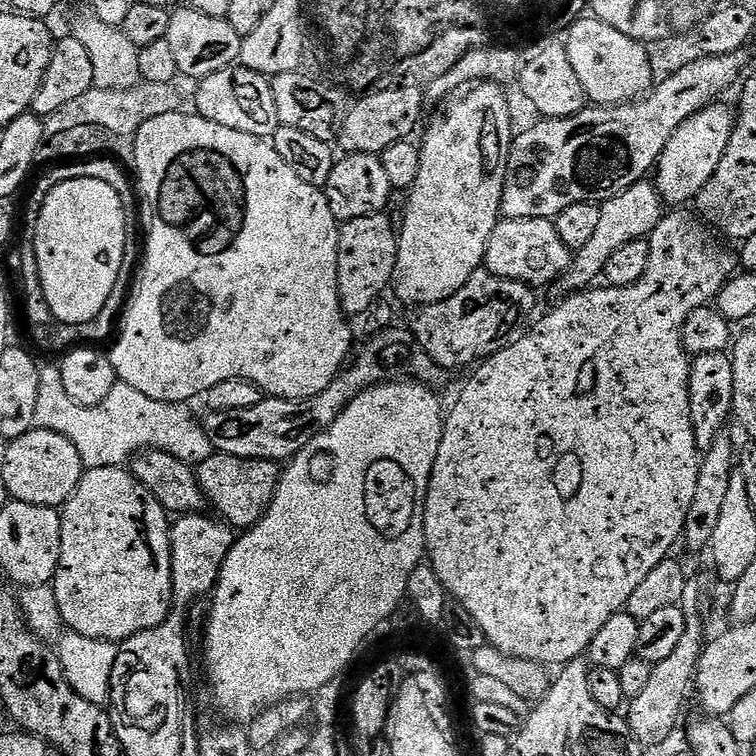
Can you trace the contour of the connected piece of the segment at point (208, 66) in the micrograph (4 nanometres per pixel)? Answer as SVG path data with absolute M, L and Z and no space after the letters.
M191 6L177 7L169 18L166 45L174 58L174 66L181 76L203 78L216 72L225 71L228 64L236 64L240 59L242 37L228 24L225 18L214 18L196 11Z

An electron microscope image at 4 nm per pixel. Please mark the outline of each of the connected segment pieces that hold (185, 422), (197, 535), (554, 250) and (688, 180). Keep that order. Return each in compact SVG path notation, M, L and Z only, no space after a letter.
M116 382L116 392L108 392L108 400L92 412L84 412L84 420L56 420L60 432L68 437L82 458L85 469L115 468L131 461L137 452L165 452L178 458L183 464L201 464L214 454L210 438L203 427L192 421L187 407L158 402L138 394L134 386Z
M184 514L173 520L176 521L172 529L171 524L167 529L168 540L172 543L172 553L168 556L168 564L172 567L172 603L177 609L188 608L192 604L192 596L211 593L224 561L220 556L220 542L231 545L234 532L227 523L211 520L208 514Z
M542 218L501 219L490 234L490 242L486 246L483 267L490 274L507 280L517 280L533 289L548 284L565 275L572 267L573 249L562 242L555 223Z
M715 102L686 118L674 130L654 168L656 190L665 205L684 206L680 204L686 203L687 200L689 203L700 187L711 178L732 137L733 123L733 109L728 109L724 102Z

